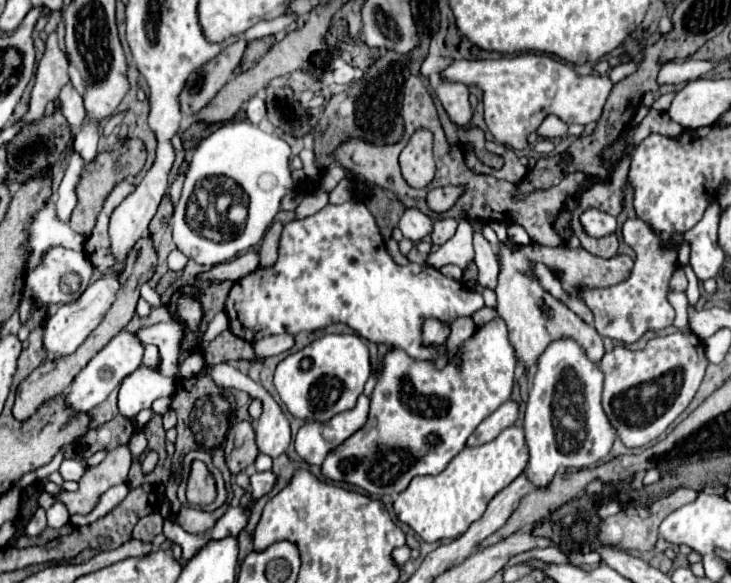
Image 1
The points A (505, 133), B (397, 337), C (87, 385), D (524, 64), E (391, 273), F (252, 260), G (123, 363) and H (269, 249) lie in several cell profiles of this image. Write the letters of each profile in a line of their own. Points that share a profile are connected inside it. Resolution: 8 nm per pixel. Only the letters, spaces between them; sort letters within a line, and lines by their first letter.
A D
B E
C G
F
H

